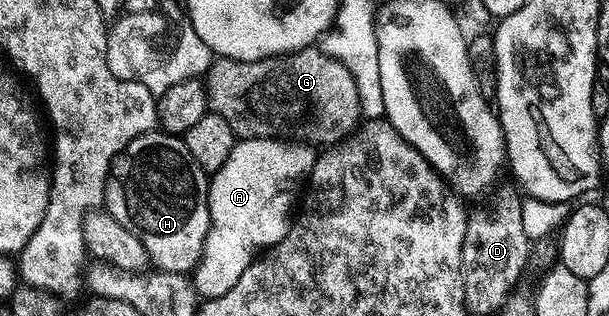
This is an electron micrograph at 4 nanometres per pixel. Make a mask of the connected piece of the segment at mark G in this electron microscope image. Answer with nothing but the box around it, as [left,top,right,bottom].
[205,46,361,134]

